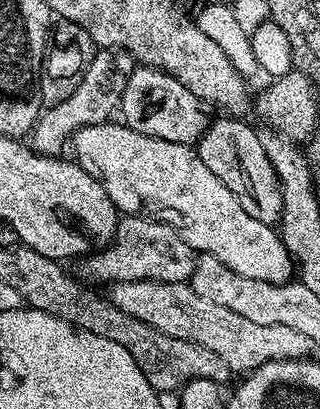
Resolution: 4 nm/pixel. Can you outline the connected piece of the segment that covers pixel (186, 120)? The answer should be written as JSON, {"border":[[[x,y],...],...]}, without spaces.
{"border":[[[140,65],[129,76],[125,84],[121,103],[122,121],[130,130],[141,132],[170,142],[198,143],[199,137],[207,131],[208,107],[189,88],[185,88],[173,76],[151,66]]]}

